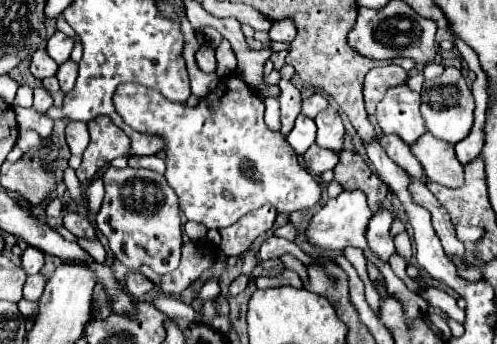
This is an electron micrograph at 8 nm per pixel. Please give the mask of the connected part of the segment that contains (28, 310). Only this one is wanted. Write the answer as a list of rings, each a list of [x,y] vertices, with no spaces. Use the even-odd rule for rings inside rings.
[[[22,298],[17,305],[25,320],[29,320],[31,316],[36,316],[38,314],[38,302],[31,302]]]

